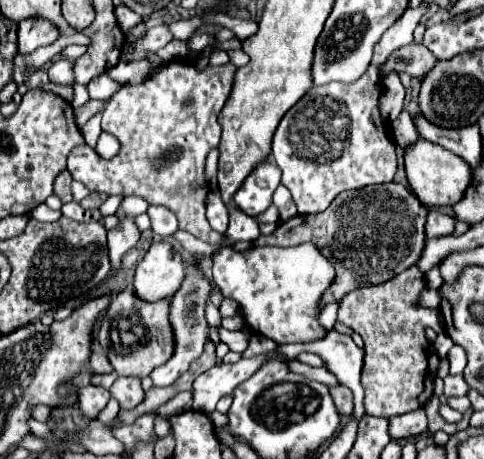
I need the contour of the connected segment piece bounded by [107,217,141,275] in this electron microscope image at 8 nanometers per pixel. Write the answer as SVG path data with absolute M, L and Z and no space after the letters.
M123 217L119 219L117 227L109 231L107 239L109 239L109 255L111 255L111 275L115 275L119 269L121 269L121 259L123 255L137 245L141 237L141 231L137 229L135 225L135 219L133 217Z

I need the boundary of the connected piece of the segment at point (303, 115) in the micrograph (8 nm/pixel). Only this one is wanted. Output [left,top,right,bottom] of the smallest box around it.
[273,3,425,215]

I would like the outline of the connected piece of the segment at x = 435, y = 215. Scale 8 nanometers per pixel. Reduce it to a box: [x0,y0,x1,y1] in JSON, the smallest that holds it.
[425,209,455,237]

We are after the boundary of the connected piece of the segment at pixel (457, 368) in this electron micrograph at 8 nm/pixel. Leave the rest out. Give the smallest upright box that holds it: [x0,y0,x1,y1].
[447,345,467,375]

